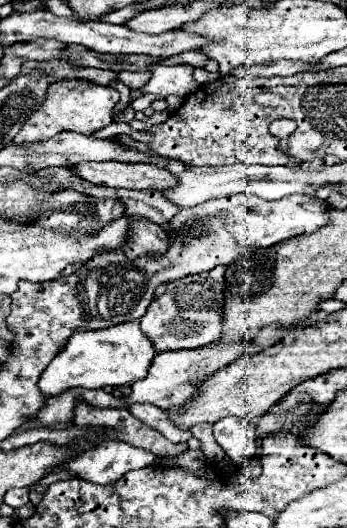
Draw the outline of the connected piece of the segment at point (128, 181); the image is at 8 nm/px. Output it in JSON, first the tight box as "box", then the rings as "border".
{"box":[69,161,175,189],"border":[[[115,161],[105,163],[77,163],[69,165],[75,173],[95,185],[123,187],[123,189],[167,189],[175,185],[175,177],[167,169],[153,165],[119,165]]]}

